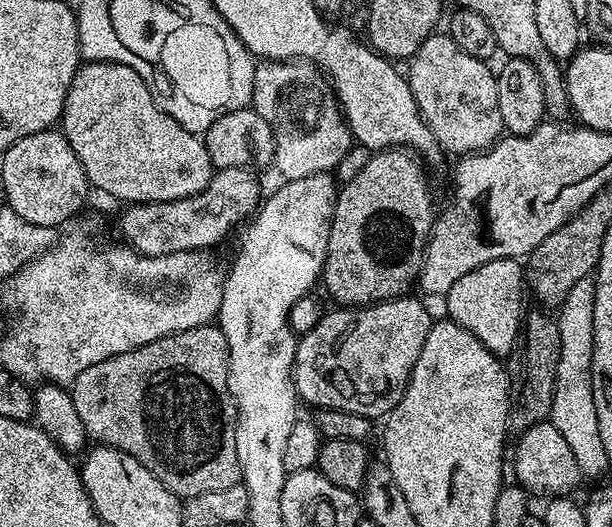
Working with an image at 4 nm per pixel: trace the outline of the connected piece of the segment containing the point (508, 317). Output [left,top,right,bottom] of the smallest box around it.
[444,257,523,359]

